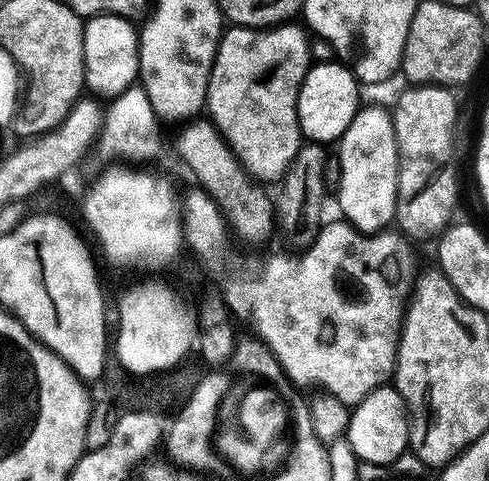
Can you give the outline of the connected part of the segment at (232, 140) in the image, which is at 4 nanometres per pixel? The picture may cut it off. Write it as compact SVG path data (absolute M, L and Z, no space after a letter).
M293 25L264 29L230 26L218 41L206 91L208 118L218 134L225 139L246 174L265 185L276 184L286 178L287 172L294 166L298 149L303 145L301 126L297 121L297 90L310 69L311 58L305 41L306 32L300 26L289 26Z

